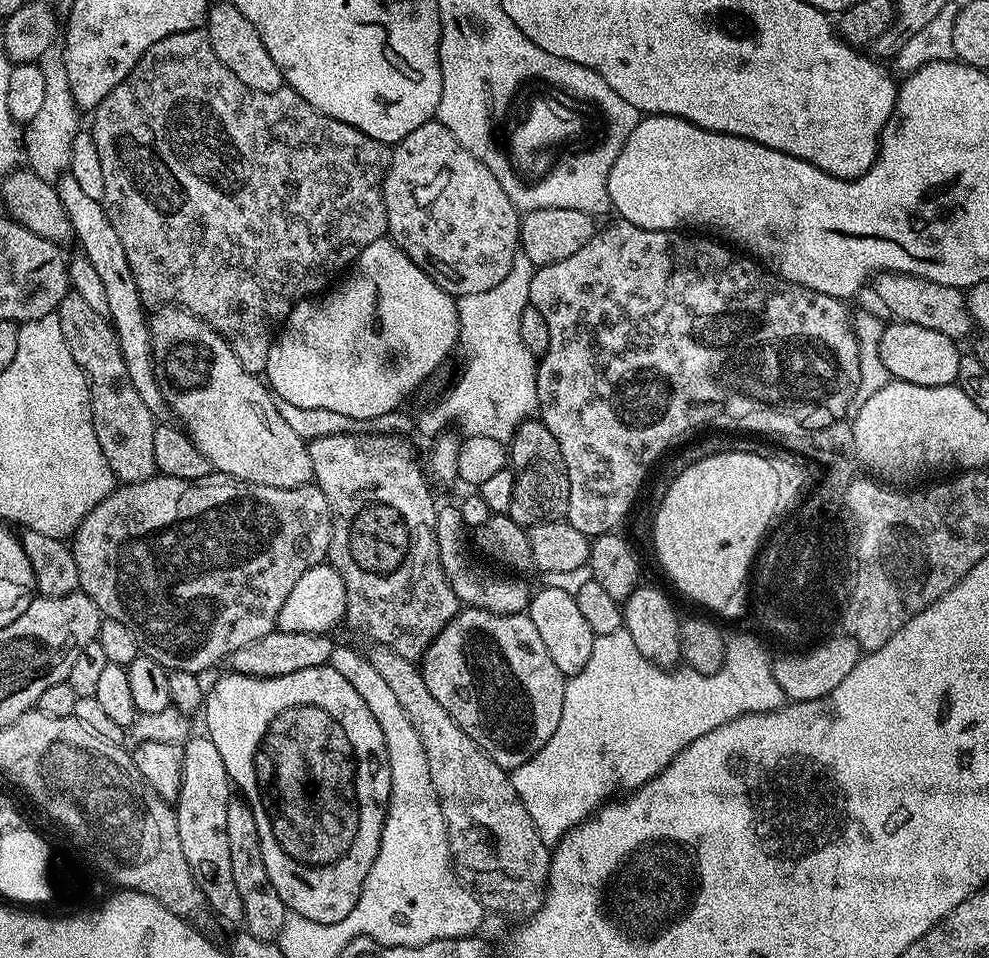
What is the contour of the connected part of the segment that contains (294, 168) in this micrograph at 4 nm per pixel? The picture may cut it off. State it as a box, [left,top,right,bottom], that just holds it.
[90,27,392,373]

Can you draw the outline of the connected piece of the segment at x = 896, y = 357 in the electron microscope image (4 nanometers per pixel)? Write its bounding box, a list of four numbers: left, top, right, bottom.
[880,322,962,386]

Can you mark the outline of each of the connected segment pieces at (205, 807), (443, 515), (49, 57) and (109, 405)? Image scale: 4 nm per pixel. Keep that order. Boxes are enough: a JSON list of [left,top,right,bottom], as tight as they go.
[[174,734,244,925],[436,507,530,614],[23,38,80,183],[54,291,158,484]]

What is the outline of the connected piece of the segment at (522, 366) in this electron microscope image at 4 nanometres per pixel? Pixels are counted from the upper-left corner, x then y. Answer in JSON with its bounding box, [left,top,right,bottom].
[416,252,537,442]

